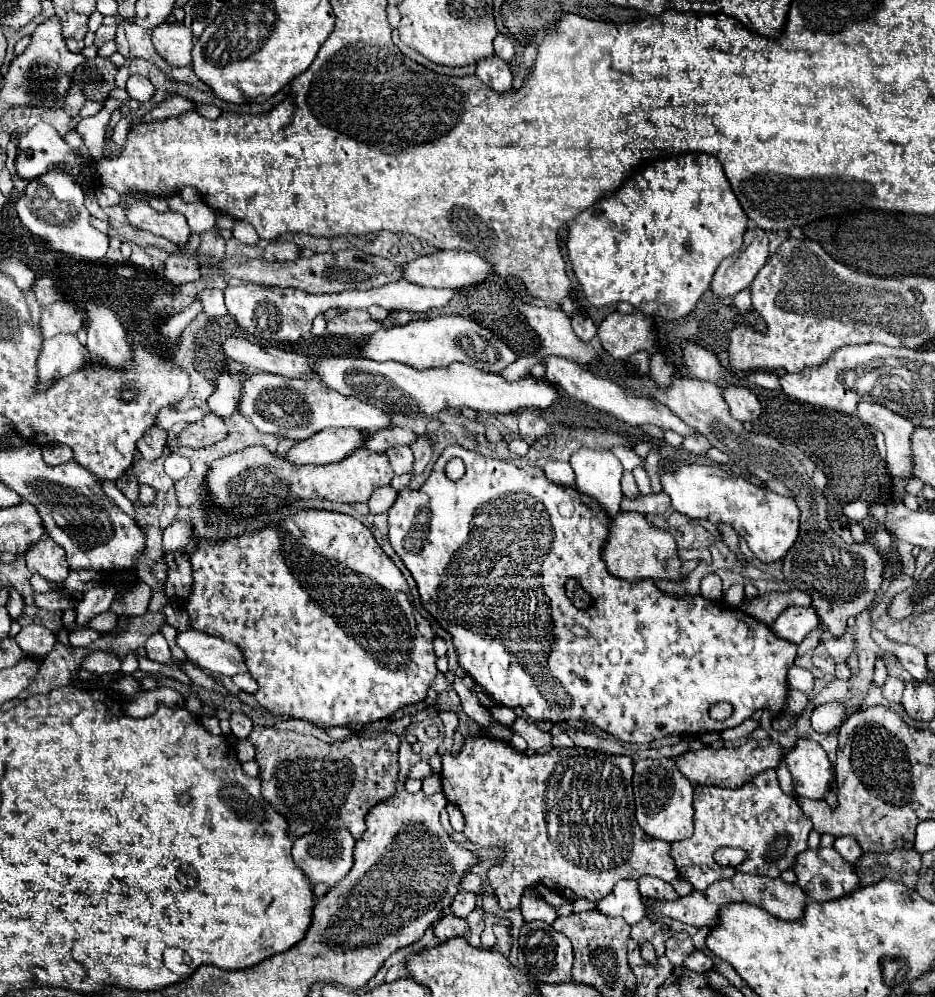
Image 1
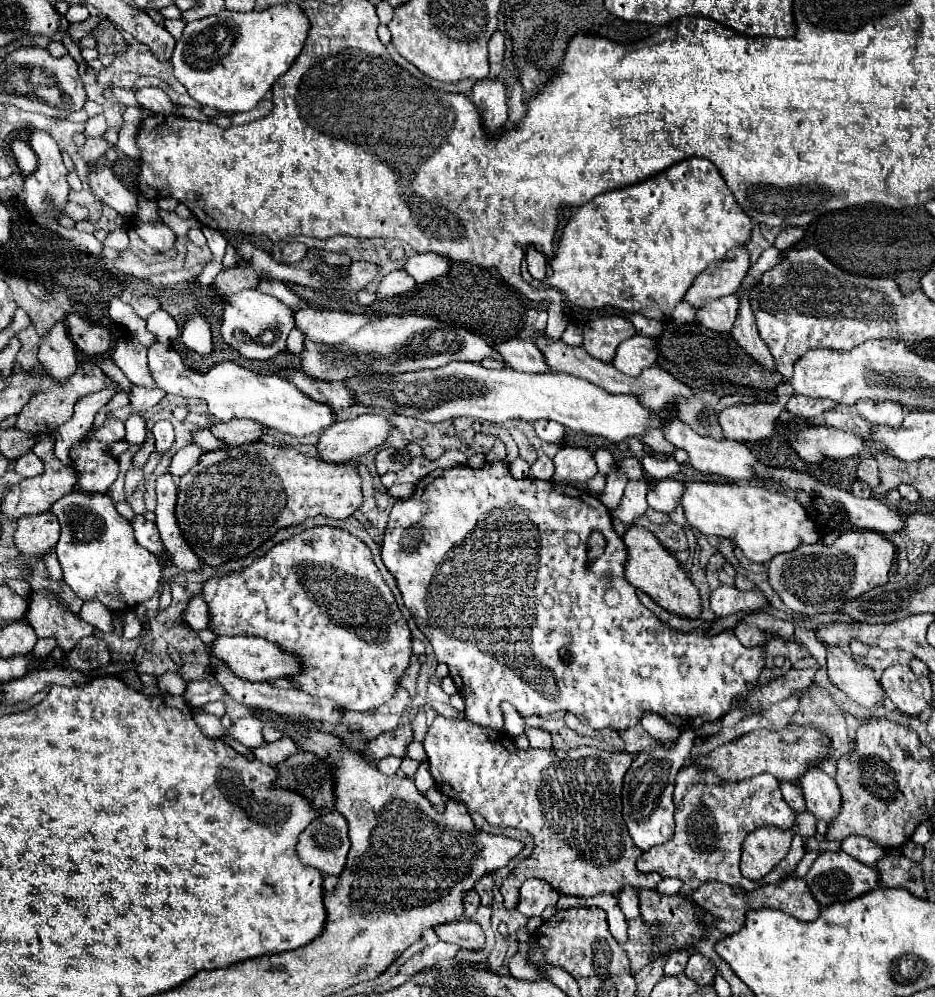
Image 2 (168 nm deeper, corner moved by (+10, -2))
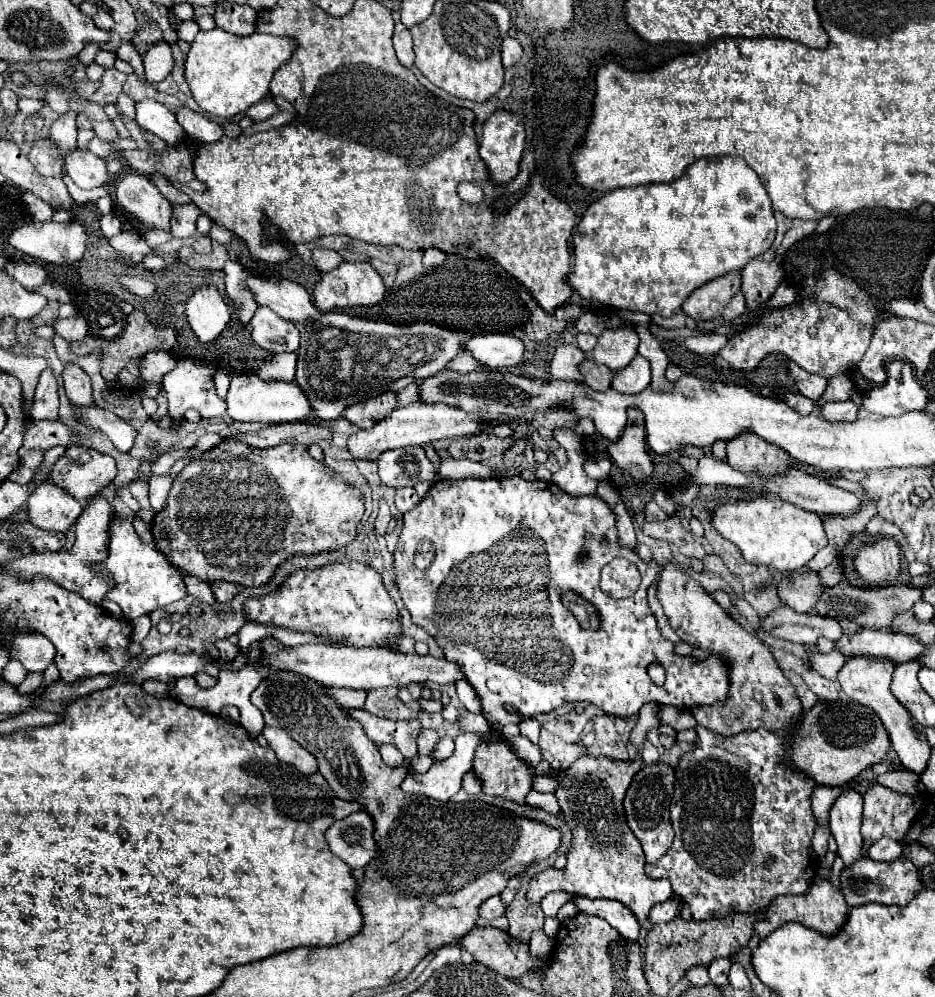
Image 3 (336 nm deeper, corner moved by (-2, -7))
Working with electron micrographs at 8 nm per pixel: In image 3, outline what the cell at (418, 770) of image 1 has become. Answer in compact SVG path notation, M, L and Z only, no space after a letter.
M381 744L379 746L379 752L381 752L381 758L387 762L387 764L391 764L391 766L399 766L399 764L403 764L403 754L393 746L393 744Z

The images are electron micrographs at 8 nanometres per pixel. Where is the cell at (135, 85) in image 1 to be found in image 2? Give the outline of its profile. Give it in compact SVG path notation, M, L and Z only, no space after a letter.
M147 87L147 89L137 89L135 91L135 97L137 97L137 103L143 105L143 107L149 107L153 109L155 113L173 113L175 107L173 107L173 101L167 97L165 91L157 89L157 87Z

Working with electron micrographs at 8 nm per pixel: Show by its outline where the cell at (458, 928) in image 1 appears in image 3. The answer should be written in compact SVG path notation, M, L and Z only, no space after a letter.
M475 926L469 934L463 936L461 940L461 948L465 948L469 954L473 954L473 958L487 966L487 968L493 968L493 972L505 976L505 978L521 978L523 974L527 972L535 972L539 968L543 968L547 964L547 960L543 958L537 958L529 952L529 942L527 940L521 940L521 938L511 938L509 932L505 930L497 930L497 928L491 928L491 926Z

